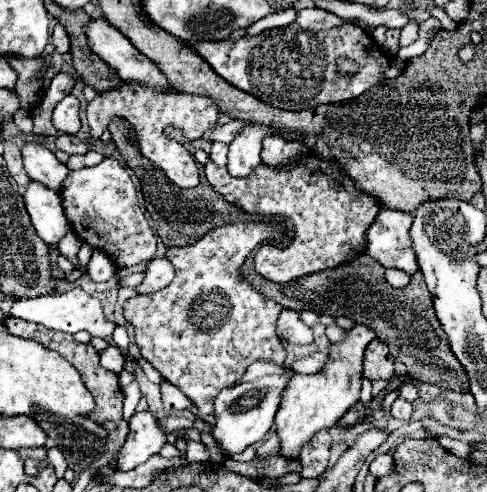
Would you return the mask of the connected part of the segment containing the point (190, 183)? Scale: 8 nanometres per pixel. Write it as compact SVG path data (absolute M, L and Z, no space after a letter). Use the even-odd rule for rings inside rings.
M122 83L122 87L116 87L112 91L106 91L98 95L94 101L88 103L86 107L88 115L88 125L90 125L90 135L92 139L100 139L102 131L108 127L112 117L124 117L130 121L130 125L136 129L138 139L140 139L140 151L144 157L154 161L172 183L178 187L196 187L198 185L198 167L194 157L174 139L164 135L164 127L172 125L176 129L182 129L182 133L188 139L200 139L204 131L208 131L216 121L218 121L218 107L212 103L212 99L206 99L202 95L186 95L186 93L160 93L154 89L146 89L140 85L132 83Z

